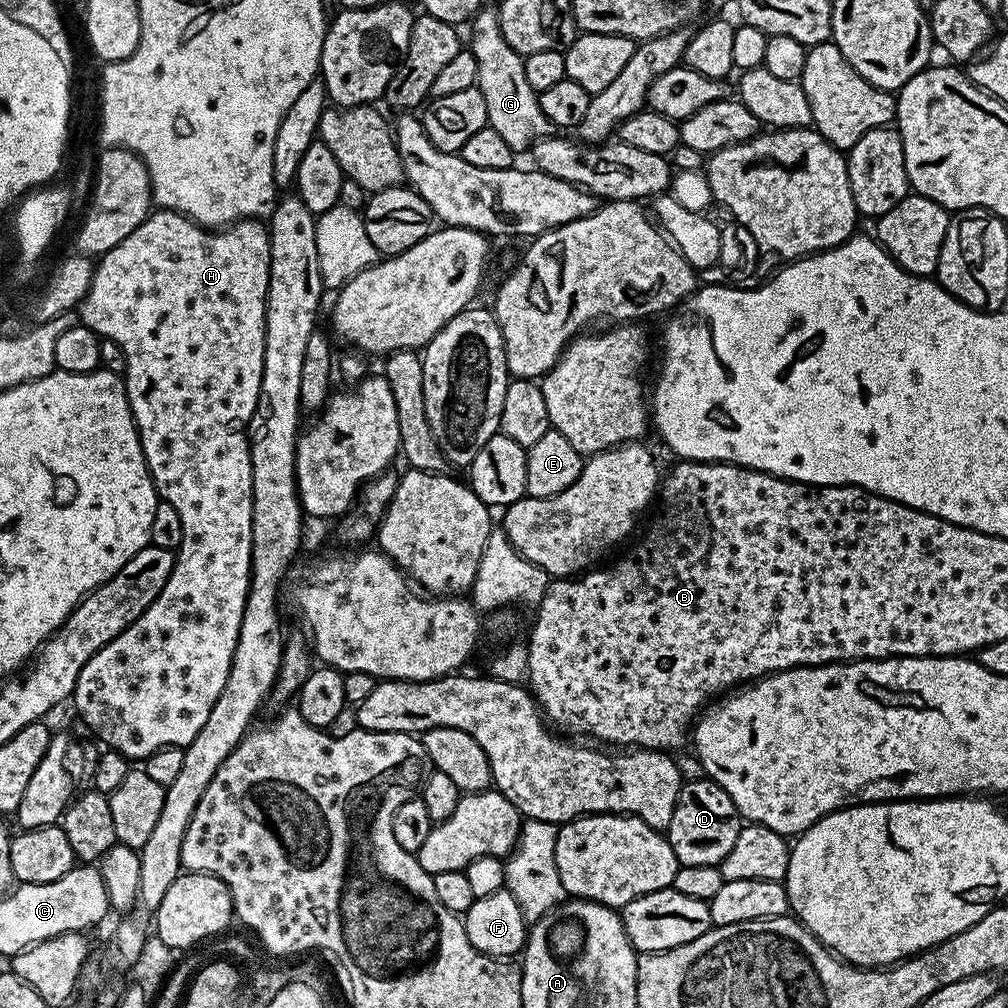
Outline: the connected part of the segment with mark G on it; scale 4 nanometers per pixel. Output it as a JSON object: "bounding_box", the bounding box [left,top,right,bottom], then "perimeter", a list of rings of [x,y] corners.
{"bounding_box":[470,7,552,154],"perimeter":[[[481,7],[470,21],[471,28],[470,49],[477,60],[475,87],[480,89],[482,98],[486,98],[487,125],[497,130],[514,154],[525,153],[536,140],[551,133],[552,125],[539,106],[539,95],[526,79],[524,57],[516,53],[502,36],[495,7]]]}

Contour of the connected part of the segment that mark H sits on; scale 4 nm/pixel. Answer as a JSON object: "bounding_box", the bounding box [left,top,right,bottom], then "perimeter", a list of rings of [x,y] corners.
{"bounding_box":[70,210,270,762],"perimeter":[[[156,210],[148,215],[134,231],[130,234],[126,234],[126,238],[122,238],[122,242],[118,242],[118,246],[114,246],[109,252],[103,253],[103,255],[95,261],[92,284],[89,287],[87,295],[78,305],[79,323],[96,333],[97,336],[105,340],[113,340],[114,342],[118,342],[118,346],[122,346],[124,357],[126,358],[126,366],[124,367],[122,379],[124,388],[128,391],[128,401],[130,402],[130,410],[132,411],[132,417],[136,423],[136,429],[140,432],[140,441],[142,442],[142,450],[146,458],[146,466],[150,470],[152,481],[156,483],[157,497],[175,510],[178,517],[181,519],[182,526],[180,546],[175,549],[176,565],[170,574],[170,578],[166,582],[166,586],[162,586],[158,598],[154,598],[154,602],[145,610],[142,614],[142,618],[138,618],[130,626],[126,626],[126,630],[122,630],[122,634],[118,634],[118,638],[114,638],[114,642],[102,646],[102,650],[98,650],[98,654],[94,654],[94,658],[90,658],[90,662],[86,662],[86,666],[82,666],[82,674],[78,674],[78,682],[74,686],[70,697],[71,703],[76,703],[76,712],[84,719],[85,726],[104,743],[104,746],[107,746],[111,751],[119,752],[120,755],[129,762],[143,762],[147,760],[148,757],[153,756],[160,748],[184,748],[190,742],[194,742],[194,738],[198,738],[198,730],[202,730],[202,726],[206,726],[206,718],[210,718],[210,710],[214,706],[214,702],[218,702],[218,694],[222,694],[222,686],[226,686],[226,678],[230,674],[230,662],[234,658],[234,646],[238,646],[238,630],[242,626],[242,614],[246,606],[248,587],[250,586],[250,578],[252,577],[252,463],[250,462],[250,446],[248,445],[248,423],[256,409],[258,394],[262,386],[264,327],[266,326],[266,294],[268,293],[269,278],[270,242],[268,241],[268,230],[259,219],[237,220],[236,223],[229,224],[219,230],[209,230],[200,227],[195,220],[188,219],[188,217],[183,216],[181,212]]]}

